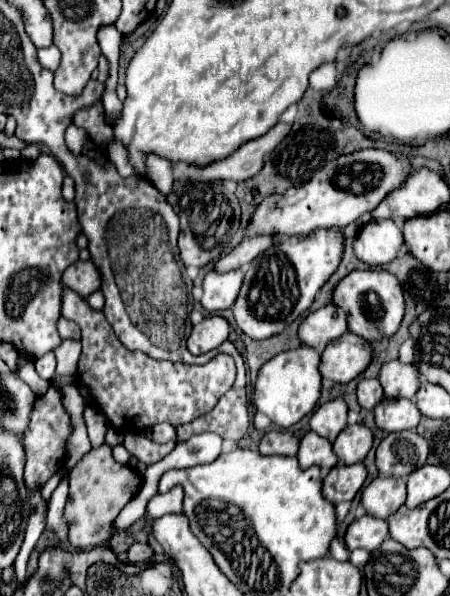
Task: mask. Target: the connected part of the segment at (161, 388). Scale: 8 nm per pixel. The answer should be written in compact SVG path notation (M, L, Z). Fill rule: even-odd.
M68 287L62 291L62 317L78 323L82 331L78 381L90 389L104 415L118 431L144 431L162 421L168 421L172 425L188 423L208 413L234 385L236 367L232 357L224 353L216 355L204 365L184 365L154 361L140 351L128 351L120 339L116 339L116 333L112 331L104 313L90 309L86 299Z

